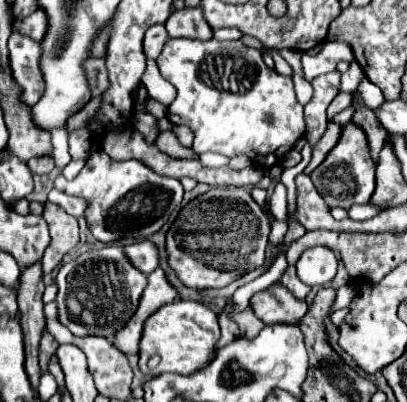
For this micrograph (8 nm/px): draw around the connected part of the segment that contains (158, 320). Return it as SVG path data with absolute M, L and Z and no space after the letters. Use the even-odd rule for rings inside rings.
M177 300L159 308L145 322L145 334L139 344L139 368L147 376L159 376L163 372L193 374L215 358L215 344L221 338L217 314L201 302Z

